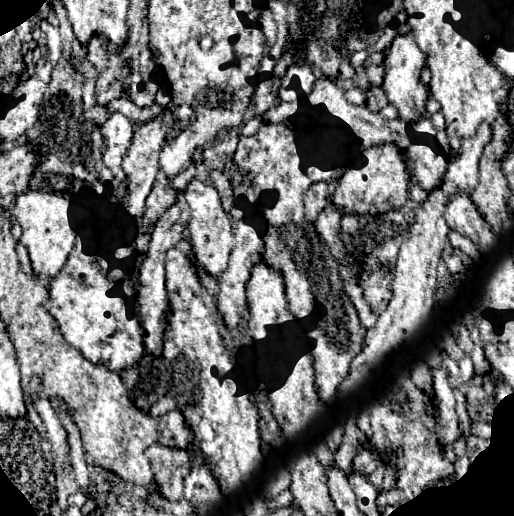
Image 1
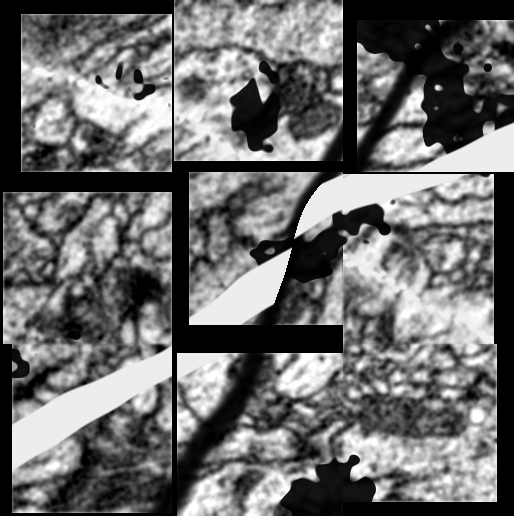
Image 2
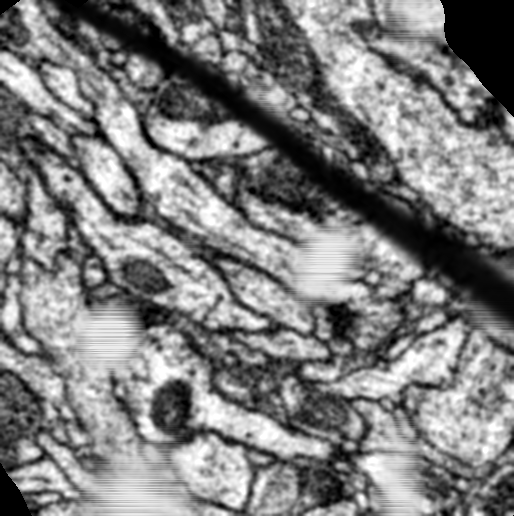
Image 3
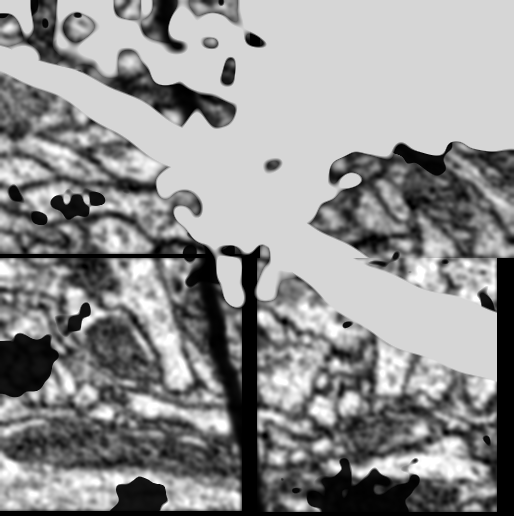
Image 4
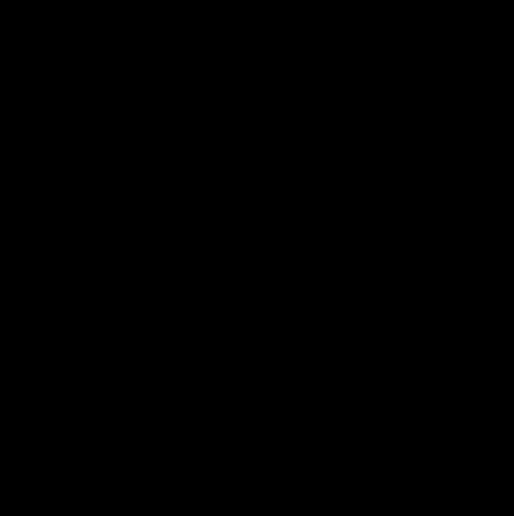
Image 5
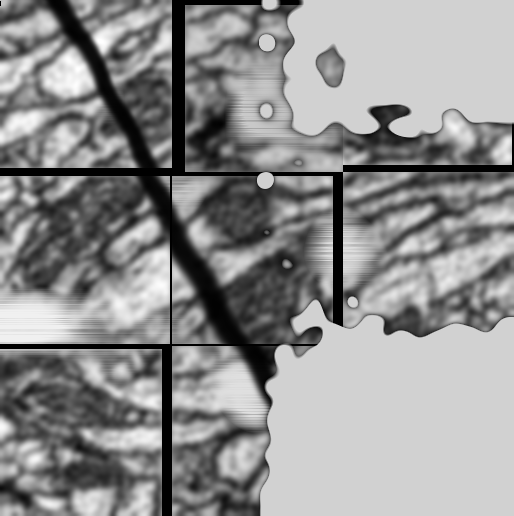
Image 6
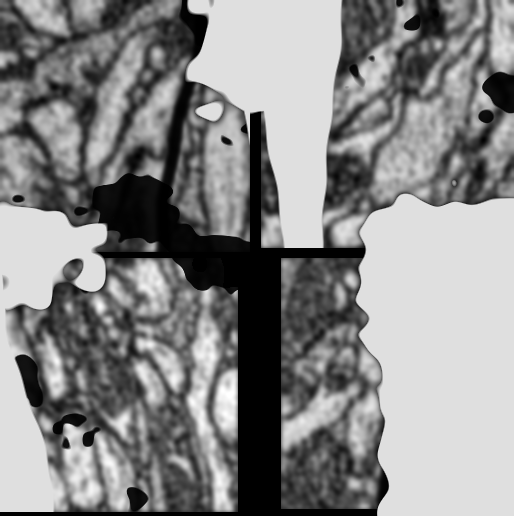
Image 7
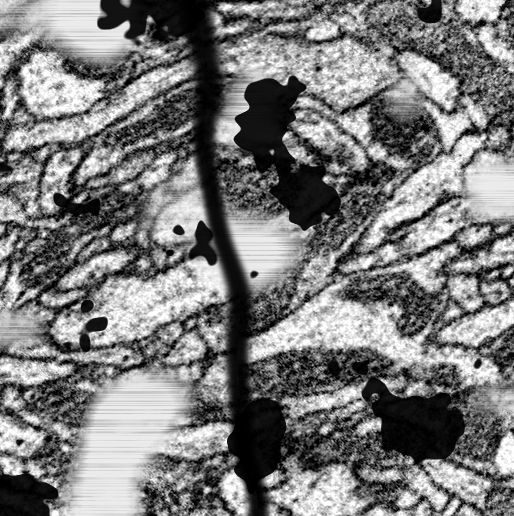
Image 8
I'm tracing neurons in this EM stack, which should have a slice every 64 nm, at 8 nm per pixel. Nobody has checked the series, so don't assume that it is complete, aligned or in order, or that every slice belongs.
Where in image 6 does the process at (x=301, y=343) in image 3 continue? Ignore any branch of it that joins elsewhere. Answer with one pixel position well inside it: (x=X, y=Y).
(x=146, y=232)

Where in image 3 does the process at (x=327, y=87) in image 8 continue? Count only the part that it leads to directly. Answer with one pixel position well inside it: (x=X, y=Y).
(x=54, y=309)

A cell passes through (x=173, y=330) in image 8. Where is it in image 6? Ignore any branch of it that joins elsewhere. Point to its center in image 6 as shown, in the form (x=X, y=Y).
(x=157, y=324)

